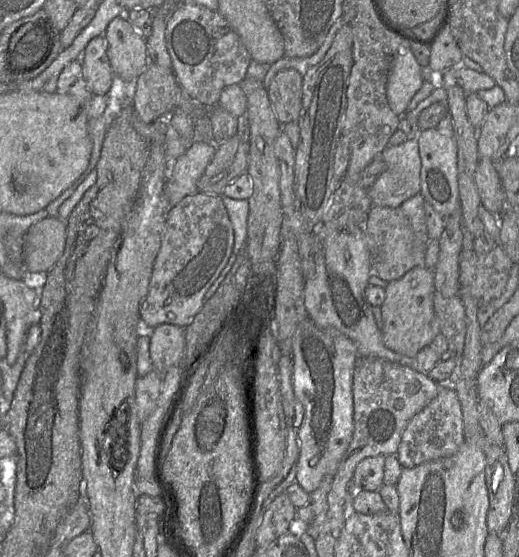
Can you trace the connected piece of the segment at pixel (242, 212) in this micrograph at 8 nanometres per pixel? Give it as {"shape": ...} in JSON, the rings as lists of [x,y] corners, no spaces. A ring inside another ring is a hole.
{"shape":[[[223,193],[220,195],[222,202],[227,210],[229,219],[231,221],[233,232],[234,232],[234,242],[231,255],[219,276],[207,290],[204,295],[204,302],[208,301],[213,294],[216,292],[218,287],[221,285],[222,281],[225,279],[226,275],[230,271],[237,254],[240,249],[244,246],[247,238],[247,221],[249,214],[249,202],[247,199],[233,199]]]}

